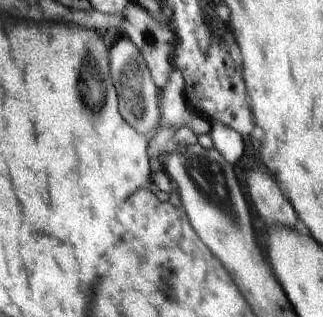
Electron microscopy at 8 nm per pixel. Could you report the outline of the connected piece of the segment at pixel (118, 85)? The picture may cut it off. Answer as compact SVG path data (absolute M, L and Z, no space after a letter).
M124 33L116 35L109 49L109 69L111 80L118 96L118 111L124 121L134 127L138 133L148 135L160 127L161 111L158 106L159 88L152 79L148 65L138 47Z

